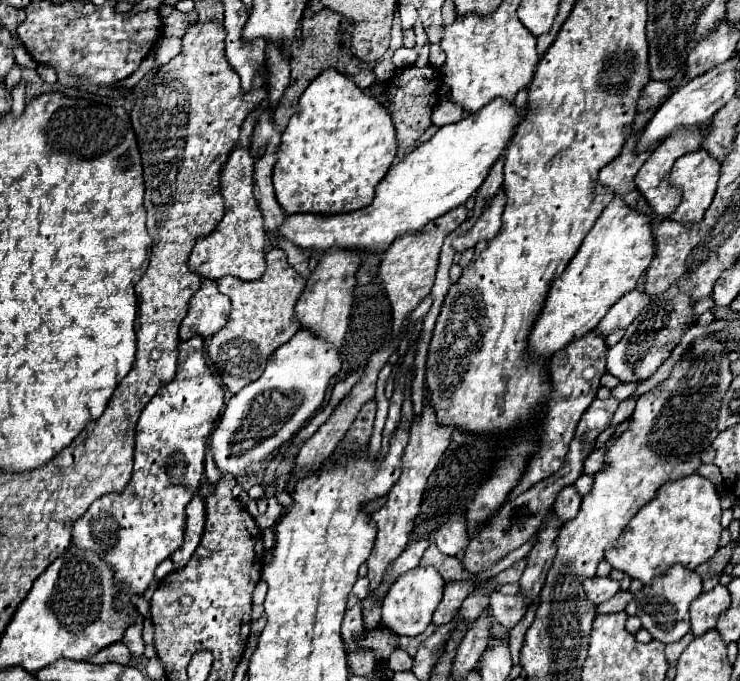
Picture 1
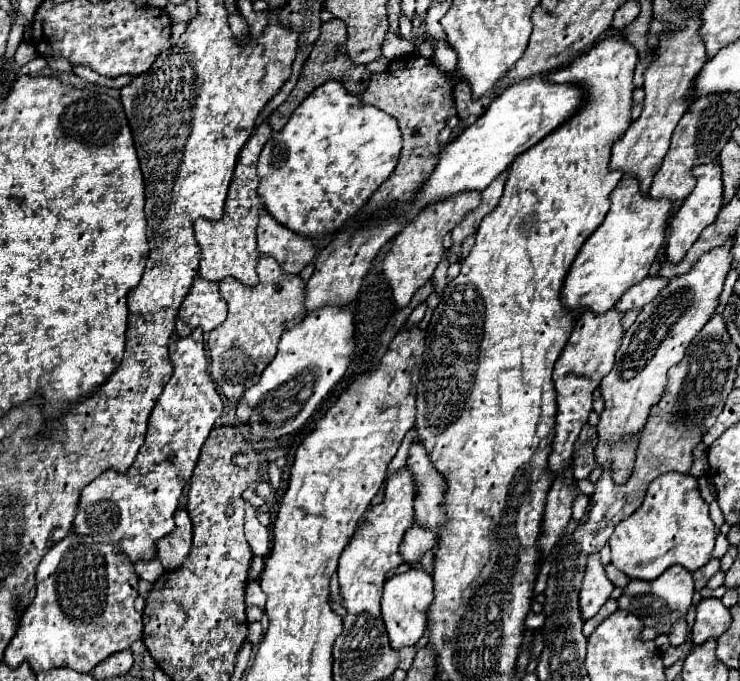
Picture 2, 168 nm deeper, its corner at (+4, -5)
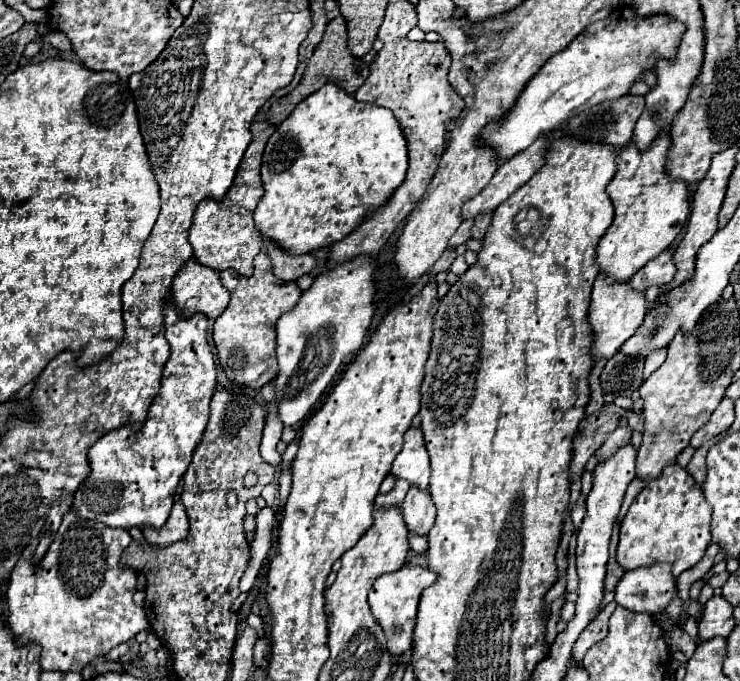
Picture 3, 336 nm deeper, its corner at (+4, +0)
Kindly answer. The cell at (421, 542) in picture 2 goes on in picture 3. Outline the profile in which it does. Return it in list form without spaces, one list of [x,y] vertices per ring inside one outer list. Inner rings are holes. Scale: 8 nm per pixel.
[[[409,488],[405,500],[403,500],[403,520],[407,524],[407,530],[417,536],[427,536],[427,532],[433,528],[435,522],[435,506],[431,502],[431,496],[421,490]]]

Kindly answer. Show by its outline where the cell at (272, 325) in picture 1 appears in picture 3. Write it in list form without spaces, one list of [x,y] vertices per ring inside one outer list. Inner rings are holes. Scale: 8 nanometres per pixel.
[[[265,252],[257,254],[255,272],[251,278],[245,278],[233,270],[223,270],[219,276],[221,284],[231,294],[229,306],[213,324],[213,342],[217,348],[219,364],[231,382],[259,390],[271,382],[273,376],[277,376],[275,324],[281,314],[297,306],[303,290],[297,286],[297,282],[279,282]]]

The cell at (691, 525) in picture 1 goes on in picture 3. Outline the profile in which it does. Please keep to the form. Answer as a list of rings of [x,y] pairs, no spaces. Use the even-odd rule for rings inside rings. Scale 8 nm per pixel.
[[[679,464],[667,466],[657,480],[645,486],[629,506],[621,522],[617,562],[623,570],[653,566],[657,562],[671,562],[673,574],[695,566],[711,542],[711,510],[705,502],[703,490],[695,484],[691,474]]]

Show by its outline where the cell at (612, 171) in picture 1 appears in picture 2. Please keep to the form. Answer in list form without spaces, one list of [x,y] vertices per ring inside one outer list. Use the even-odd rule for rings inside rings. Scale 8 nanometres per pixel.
[[[701,17],[689,19],[677,35],[669,35],[669,39],[661,39],[661,47],[657,47],[657,55],[653,57],[653,63],[645,69],[645,107],[643,113],[637,121],[629,125],[625,135],[613,145],[613,155],[611,155],[611,167],[621,169],[623,173],[631,173],[633,177],[639,179],[641,193],[649,195],[651,181],[655,173],[659,171],[663,157],[669,149],[671,135],[687,111],[689,103],[689,87],[693,87],[693,79],[697,77],[697,71],[707,63],[707,53],[705,45],[699,37],[701,29]]]

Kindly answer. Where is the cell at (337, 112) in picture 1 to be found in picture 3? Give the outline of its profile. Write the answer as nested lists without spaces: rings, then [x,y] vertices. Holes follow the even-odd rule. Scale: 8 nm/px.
[[[325,84],[307,96],[291,116],[277,126],[263,152],[261,178],[265,194],[255,208],[255,224],[263,238],[277,242],[291,254],[339,242],[373,210],[385,204],[407,172],[407,140],[401,122],[389,108],[357,102],[337,84]]]

